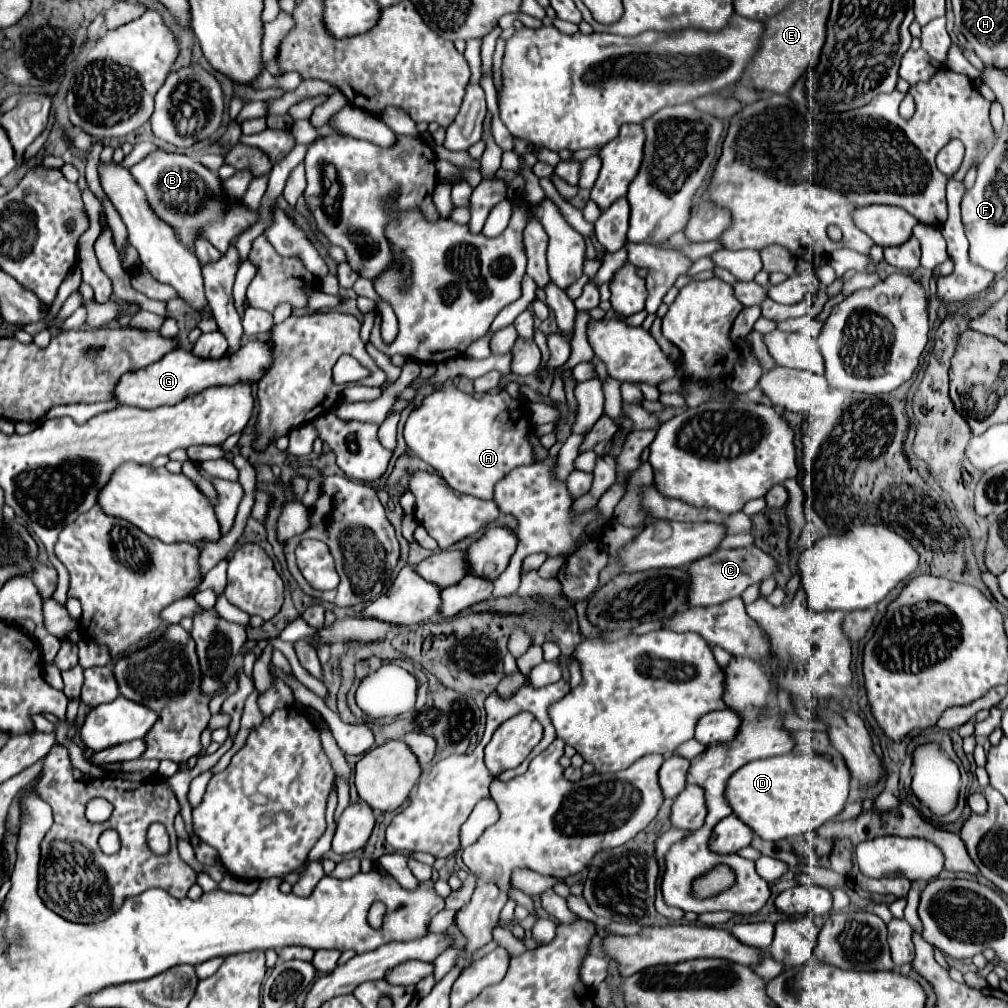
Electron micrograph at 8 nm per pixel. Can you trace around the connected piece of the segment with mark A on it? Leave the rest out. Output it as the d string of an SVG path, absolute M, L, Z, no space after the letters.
M458 388L436 390L424 398L422 406L408 416L404 426L406 444L418 458L430 464L454 490L476 496L480 500L492 500L496 482L504 478L510 470L534 462L532 444L526 440L530 432L532 432L532 422L528 408L518 400L512 400L506 390L488 392L482 398L464 394Z

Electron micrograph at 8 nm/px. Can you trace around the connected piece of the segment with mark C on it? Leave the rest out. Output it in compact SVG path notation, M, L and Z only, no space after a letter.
M756 546L736 548L736 550L714 550L714 552L710 552L710 556L704 556L702 560L696 560L696 564L690 564L686 568L686 572L690 572L688 606L722 604L730 598L740 596L750 584L762 582L764 578L772 576L774 570L776 570L774 558Z

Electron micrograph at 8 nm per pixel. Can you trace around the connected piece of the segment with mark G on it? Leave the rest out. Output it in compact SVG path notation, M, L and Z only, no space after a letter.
M248 342L234 356L224 356L220 360L202 360L186 350L172 350L162 360L138 368L134 372L126 372L122 380L118 380L118 388L114 390L114 400L118 404L136 406L136 408L158 408L172 406L184 400L190 394L202 392L210 386L236 384L236 382L258 382L262 372L272 364L272 346L268 342Z

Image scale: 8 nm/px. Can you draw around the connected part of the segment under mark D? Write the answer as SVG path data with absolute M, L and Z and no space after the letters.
M784 754L756 760L742 766L726 784L726 802L762 840L790 840L816 832L824 822L834 820L848 798L850 774L842 756L828 754Z

